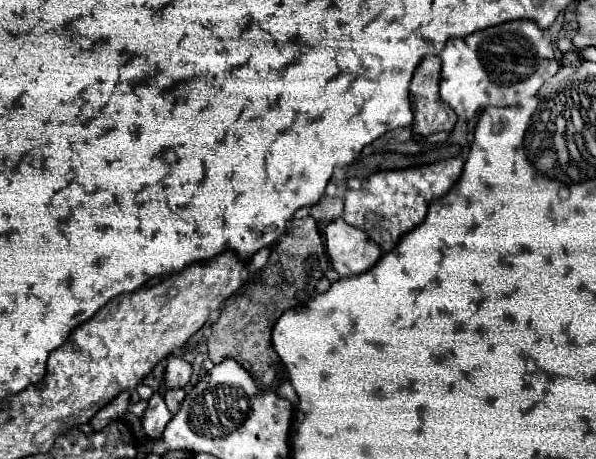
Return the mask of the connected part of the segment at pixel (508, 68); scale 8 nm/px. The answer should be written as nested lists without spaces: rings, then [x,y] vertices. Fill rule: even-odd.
[[[509,21],[503,25],[495,25],[491,29],[483,29],[479,33],[471,33],[467,37],[449,39],[445,49],[441,51],[441,99],[453,107],[453,111],[461,119],[473,119],[477,111],[493,105],[493,107],[515,107],[523,99],[537,95],[541,85],[559,71],[559,63],[555,59],[551,47],[549,31],[537,27],[531,21]]]

